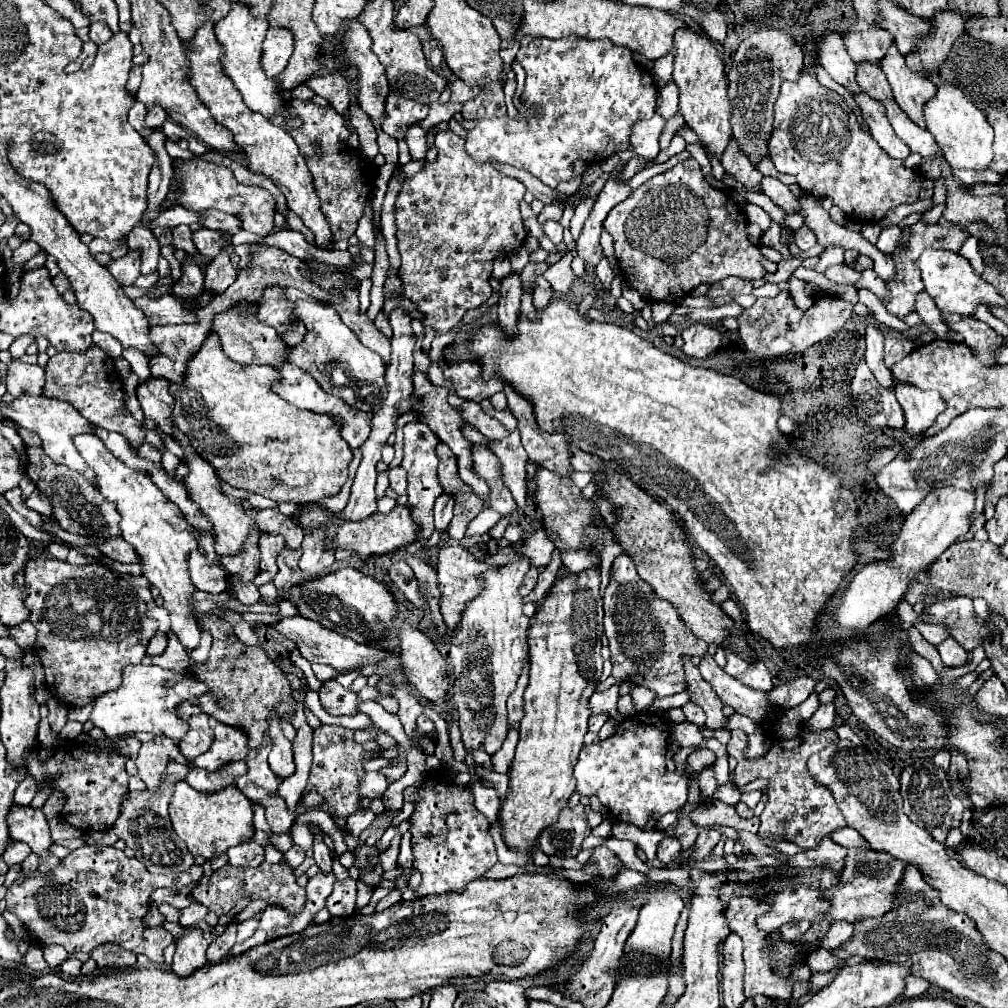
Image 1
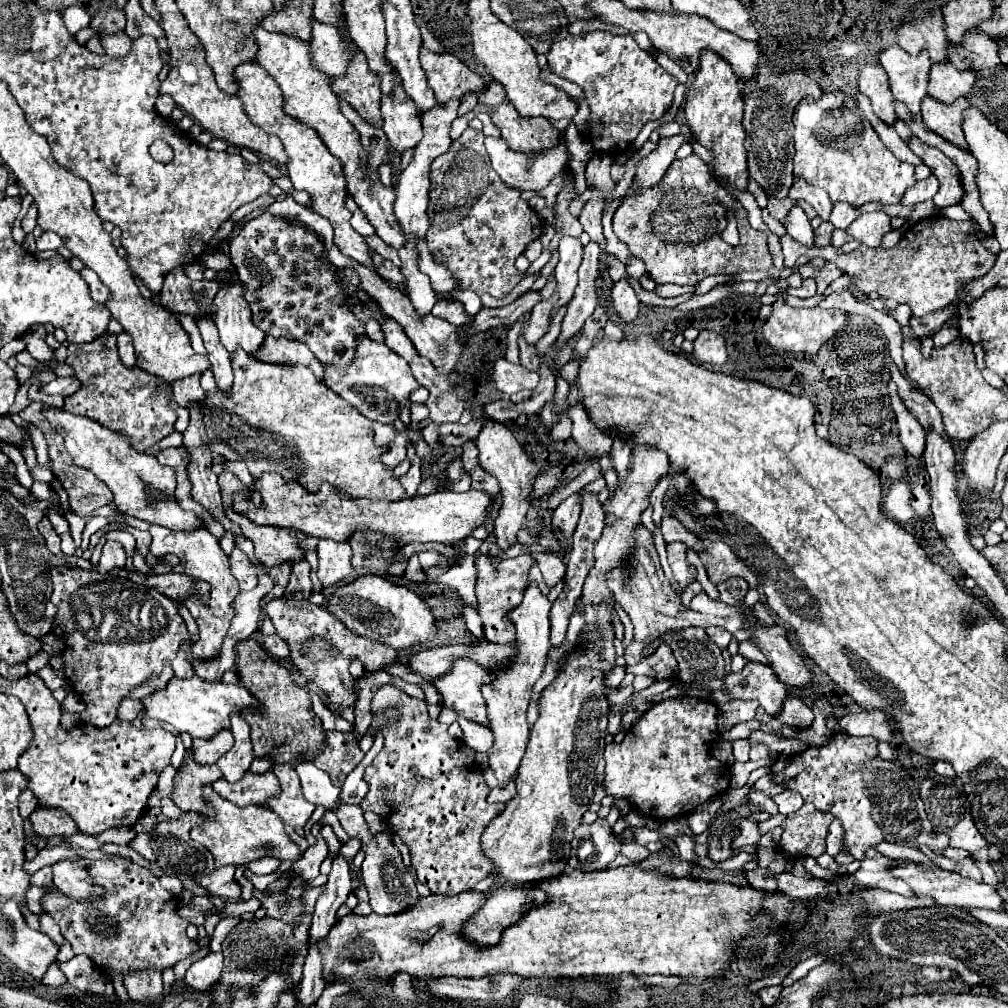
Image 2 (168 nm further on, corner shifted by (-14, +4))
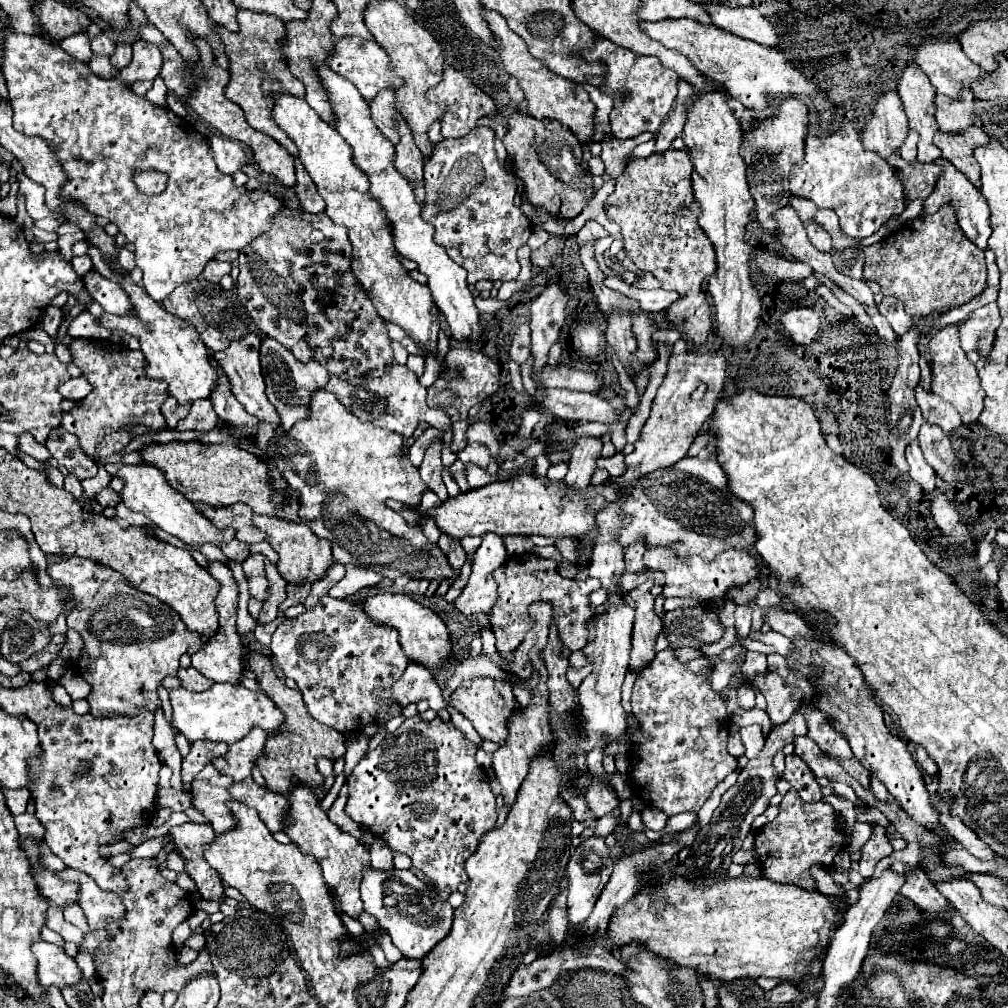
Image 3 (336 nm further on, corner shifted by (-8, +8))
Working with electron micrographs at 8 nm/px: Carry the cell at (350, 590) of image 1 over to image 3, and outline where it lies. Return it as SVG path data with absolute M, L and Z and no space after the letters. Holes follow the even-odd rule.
M378 593L378 595L364 597L360 605L362 605L364 613L368 613L370 621L384 625L384 627L392 627L400 633L400 645L410 661L416 661L416 663L422 663L428 667L440 667L450 657L450 637L448 637L448 629L446 629L444 621L440 619L438 613L434 613L432 609L414 601L410 595Z

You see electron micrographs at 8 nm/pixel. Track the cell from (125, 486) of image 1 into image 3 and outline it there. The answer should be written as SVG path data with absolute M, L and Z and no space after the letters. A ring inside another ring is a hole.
M208 561L208 571L220 583L218 595L214 599L218 615L220 615L220 627L218 627L218 633L208 637L208 643L204 643L202 649L198 649L192 655L192 667L196 667L204 677L208 677L212 681L240 683L240 677L242 677L242 645L240 645L240 637L238 637L238 631L236 631L236 607L238 607L236 581L232 577L232 571L222 561Z

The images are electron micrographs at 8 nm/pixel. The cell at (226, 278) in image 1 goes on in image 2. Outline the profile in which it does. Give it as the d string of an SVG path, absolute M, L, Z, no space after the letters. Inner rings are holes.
M236 281L222 287L214 303L218 305L214 323L220 331L220 341L230 357L236 349L244 349L248 355L254 355L260 349L266 333L252 323L252 313L244 301L244 285Z

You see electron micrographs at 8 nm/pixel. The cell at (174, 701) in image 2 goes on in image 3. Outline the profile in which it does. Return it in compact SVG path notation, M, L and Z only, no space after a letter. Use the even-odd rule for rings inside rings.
M214 683L210 689L202 693L194 693L184 687L170 689L170 703L172 703L172 725L188 741L208 739L232 745L240 741L252 727L260 727L268 733L274 733L284 721L284 715L262 691L250 691L242 685L232 683Z

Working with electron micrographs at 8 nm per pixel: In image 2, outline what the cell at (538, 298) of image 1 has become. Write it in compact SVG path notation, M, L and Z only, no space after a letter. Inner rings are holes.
M552 293L552 297L550 297L548 301L540 301L540 303L534 305L530 323L528 323L526 331L524 331L526 343L534 345L534 343L548 331L548 325L550 325L550 323L548 323L548 315L550 315L550 311L552 311L554 301L556 301L556 293Z

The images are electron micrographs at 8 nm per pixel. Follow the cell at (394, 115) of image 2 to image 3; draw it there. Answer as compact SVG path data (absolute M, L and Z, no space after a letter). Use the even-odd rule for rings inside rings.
M394 115L396 121L396 131L400 135L400 141L394 145L394 167L396 171L406 177L410 181L410 185L414 187L414 195L416 201L424 201L424 177L422 177L422 167L424 167L424 157L420 153L420 149L414 145L412 133L406 125L406 121L398 115Z

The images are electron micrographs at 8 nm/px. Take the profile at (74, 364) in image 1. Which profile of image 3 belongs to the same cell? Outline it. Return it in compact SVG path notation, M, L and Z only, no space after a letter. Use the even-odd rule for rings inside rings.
M72 339L68 345L72 363L82 369L82 375L92 385L92 393L78 401L78 407L62 415L62 427L80 439L82 451L92 457L110 457L122 451L132 441L130 427L144 425L150 431L166 429L166 419L160 413L162 403L168 397L166 381L150 379L144 373L144 357L140 351L132 351L124 345L104 339Z

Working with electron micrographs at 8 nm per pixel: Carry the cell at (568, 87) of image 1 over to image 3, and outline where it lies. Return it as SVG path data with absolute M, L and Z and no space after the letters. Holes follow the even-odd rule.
M596 37L594 45L588 49L578 51L580 57L588 63L602 63L604 65L604 83L598 87L602 93L614 99L614 107L610 111L610 127L612 137L616 139L630 139L644 131L656 133L664 123L674 99L676 99L676 83L678 75L660 65L658 57L646 57L624 49L606 37Z

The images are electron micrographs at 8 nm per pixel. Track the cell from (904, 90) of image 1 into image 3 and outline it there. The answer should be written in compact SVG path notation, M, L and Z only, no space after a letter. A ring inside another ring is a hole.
M970 125L962 133L944 133L940 129L934 133L934 145L942 151L942 157L948 159L958 171L966 173L966 177L978 187L980 187L980 165L974 159L972 151L974 145L984 145L986 139L988 135L976 125Z

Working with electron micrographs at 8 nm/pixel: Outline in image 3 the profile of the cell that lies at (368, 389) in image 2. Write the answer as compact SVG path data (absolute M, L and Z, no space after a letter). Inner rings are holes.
M392 361L390 369L382 377L366 377L364 375L364 377L352 377L352 381L346 381L346 379L342 379L338 375L332 375L326 389L330 393L336 393L338 401L342 405L346 405L346 409L350 409L358 419L370 421L376 427L390 429L390 431L400 433L404 437L412 435L420 421L426 421L432 427L446 429L446 437L443 439L441 452L442 464L451 466L457 459L456 454L452 453L450 449L452 431L450 431L448 415L444 411L430 411L430 407L426 405L426 387L420 385L418 377L406 365L400 365L400 363Z

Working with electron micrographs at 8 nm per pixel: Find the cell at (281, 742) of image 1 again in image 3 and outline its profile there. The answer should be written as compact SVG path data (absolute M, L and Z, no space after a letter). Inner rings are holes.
M368 867L362 879L362 901L364 911L378 919L380 927L392 937L392 943L408 959L422 959L428 955L438 941L442 941L452 927L452 907L434 895L424 883L410 871L396 869L374 869Z

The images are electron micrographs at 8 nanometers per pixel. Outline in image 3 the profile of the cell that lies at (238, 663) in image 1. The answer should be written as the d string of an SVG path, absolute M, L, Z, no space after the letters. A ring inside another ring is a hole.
M248 653L246 657L250 671L256 675L256 681L260 685L260 689L276 703L276 707L284 713L284 723L278 731L270 733L266 739L266 747L264 753L256 759L256 767L260 769L262 777L266 779L266 785L270 785L270 789L278 791L278 793L286 793L286 789L290 789L290 777L298 777L298 781L302 781L302 785L314 789L314 787L322 787L324 779L316 769L316 757L330 757L330 759L338 759L346 753L346 745L344 745L344 735L330 729L328 725L318 723L314 717L310 717L302 695L298 691L288 689L274 673L272 661L270 657L262 655L262 653Z

